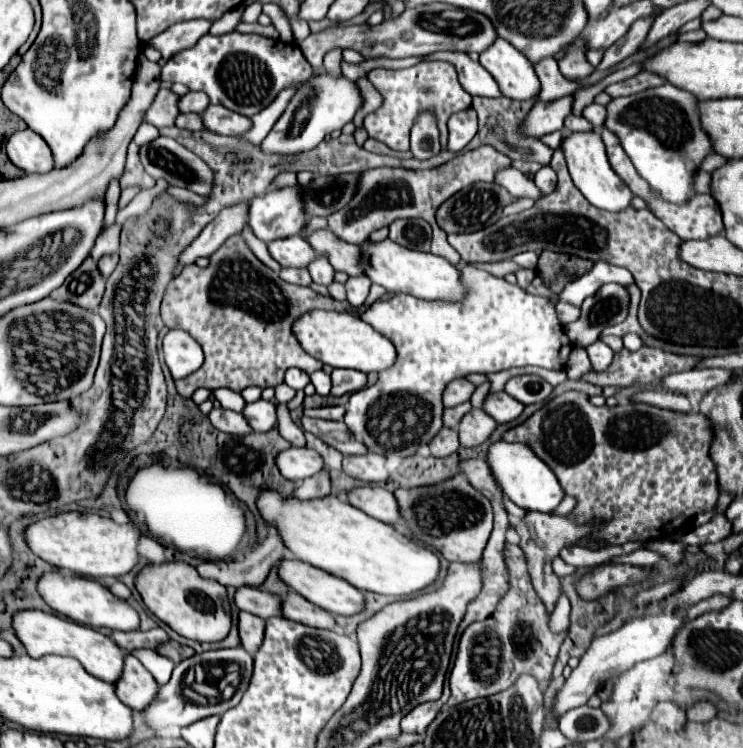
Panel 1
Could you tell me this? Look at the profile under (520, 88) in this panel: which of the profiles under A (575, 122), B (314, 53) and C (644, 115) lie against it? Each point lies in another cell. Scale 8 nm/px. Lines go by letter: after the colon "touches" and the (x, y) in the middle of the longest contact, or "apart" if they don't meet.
A: apart
B: touches (488, 46)
C: apart

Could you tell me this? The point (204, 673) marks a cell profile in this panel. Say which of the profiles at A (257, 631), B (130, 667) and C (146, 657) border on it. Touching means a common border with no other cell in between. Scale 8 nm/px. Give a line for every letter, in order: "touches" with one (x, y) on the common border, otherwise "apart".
A: touches (244, 650)
B: touches (151, 701)
C: touches (170, 677)

